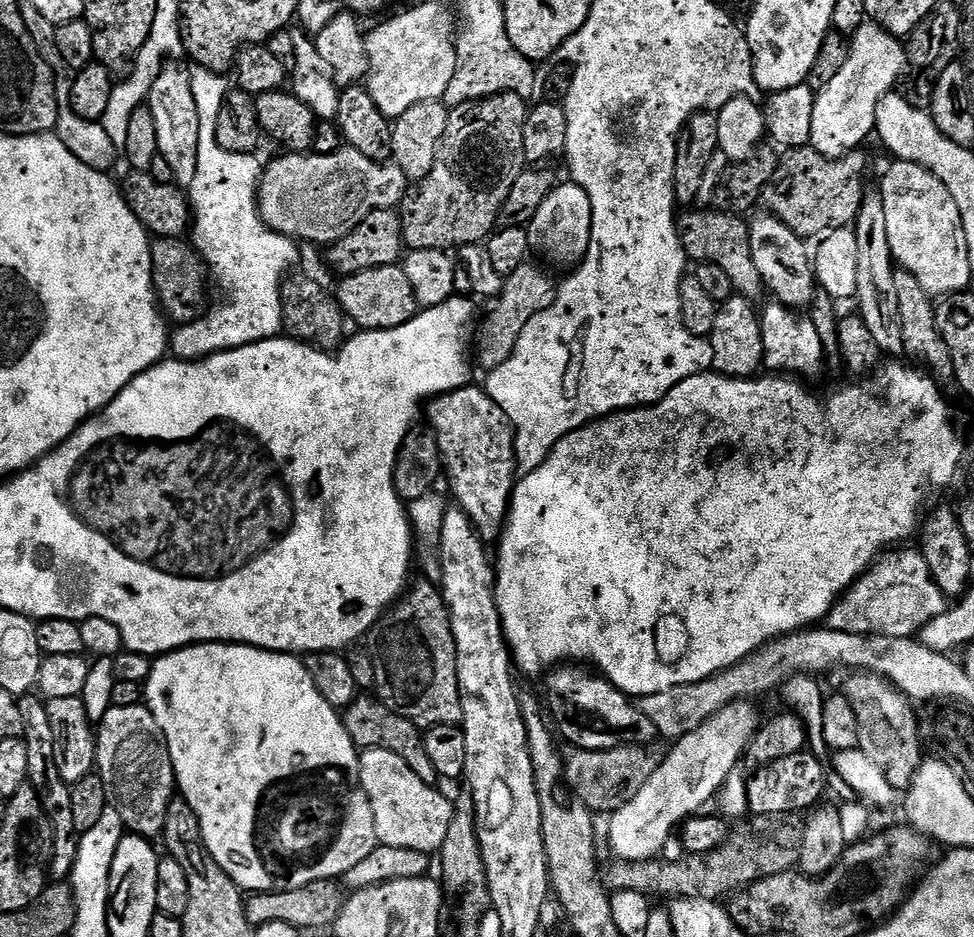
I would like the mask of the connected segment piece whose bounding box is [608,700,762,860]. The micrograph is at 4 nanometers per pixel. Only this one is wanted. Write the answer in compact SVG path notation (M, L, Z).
M736 700L714 714L698 730L686 734L667 749L667 756L650 780L632 801L611 813L608 844L618 860L651 860L659 857L668 844L672 831L679 829L689 816L697 815L703 804L717 799L730 773L747 753L748 745L762 723L755 703Z

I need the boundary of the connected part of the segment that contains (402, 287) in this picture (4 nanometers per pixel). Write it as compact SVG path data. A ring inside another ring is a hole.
M391 264L381 268L371 268L365 272L355 272L339 281L338 299L345 317L348 316L360 330L388 332L415 318L418 311L414 286L406 278L403 267Z

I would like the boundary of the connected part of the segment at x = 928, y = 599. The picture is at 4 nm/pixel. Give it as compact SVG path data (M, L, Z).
M917 549L900 551L904 550L896 550L883 555L836 601L835 606L825 616L824 626L826 628L838 630L839 633L862 634L863 636L913 637L938 614L945 611L948 607L947 597L933 580L931 570L921 551Z

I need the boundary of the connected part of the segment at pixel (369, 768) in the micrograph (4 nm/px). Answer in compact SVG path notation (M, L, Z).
M365 748L360 752L360 774L358 777L359 787L366 794L366 798L370 798L370 806L374 806L374 826L378 826L378 838L380 839L381 844L385 844L386 846L402 846L406 850L418 850L419 852L426 852L429 854L435 853L439 848L446 842L446 832L450 830L450 824L452 822L452 813L454 811L454 804L451 799L447 800L446 797L443 796L442 793L439 792L439 787L433 786L431 784L427 784L426 782L422 782L422 778L418 778L418 774L414 774L414 770L410 770L410 766L406 766L406 762L402 762L402 758L398 758L398 754L390 754L390 750L382 750L381 748Z

